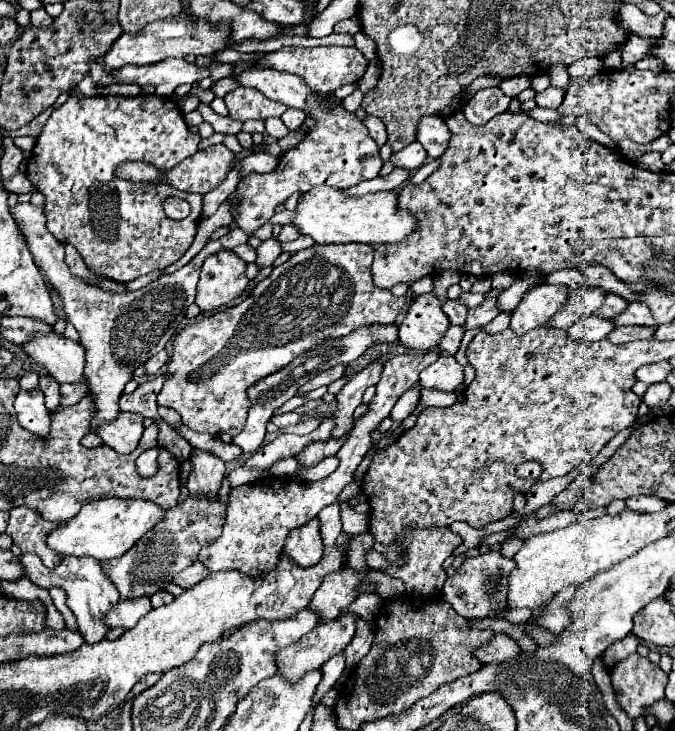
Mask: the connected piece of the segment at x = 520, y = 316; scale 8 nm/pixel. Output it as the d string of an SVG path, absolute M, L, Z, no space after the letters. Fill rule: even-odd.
M543 283L537 285L532 292L522 296L522 302L512 312L510 328L516 336L524 336L526 332L546 326L556 312L564 308L568 300L568 288L562 285Z

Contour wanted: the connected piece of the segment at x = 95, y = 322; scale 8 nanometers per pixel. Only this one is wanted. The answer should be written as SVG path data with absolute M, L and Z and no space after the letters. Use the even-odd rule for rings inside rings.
M18 204L12 208L12 216L26 236L36 266L60 294L68 322L74 324L74 328L80 332L80 344L86 346L88 350L88 366L84 368L84 372L88 374L88 388L90 394L96 398L98 408L96 418L92 422L92 432L96 432L96 428L104 424L104 420L112 420L120 412L118 398L122 394L124 384L132 378L134 366L142 366L154 354L152 350L164 350L164 346L172 340L172 336L178 334L180 324L186 318L186 308L196 298L196 284L200 278L202 262L209 255L223 249L231 250L247 243L249 239L246 232L236 227L226 236L206 244L200 250L200 254L196 254L178 272L160 276L160 280L136 292L124 292L116 296L100 290L98 286L90 286L78 276L70 274L70 268L64 262L64 246L46 230L44 208L32 204Z

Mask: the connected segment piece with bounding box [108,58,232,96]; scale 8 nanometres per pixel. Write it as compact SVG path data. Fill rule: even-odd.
M168 58L168 60L156 62L152 66L122 66L118 70L110 70L108 74L116 82L138 84L138 86L152 84L156 88L156 94L172 96L180 84L192 84L206 76L212 76L214 80L230 76L232 64L212 62L208 68L196 68L196 64L190 64L186 60Z

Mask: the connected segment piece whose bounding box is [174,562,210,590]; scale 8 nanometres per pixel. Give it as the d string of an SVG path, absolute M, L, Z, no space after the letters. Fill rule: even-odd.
M194 562L192 566L188 566L186 570L182 570L180 574L176 574L176 584L180 584L182 588L192 588L194 584L198 584L202 578L206 578L210 572L208 572L208 568L204 568L202 566L202 562Z

